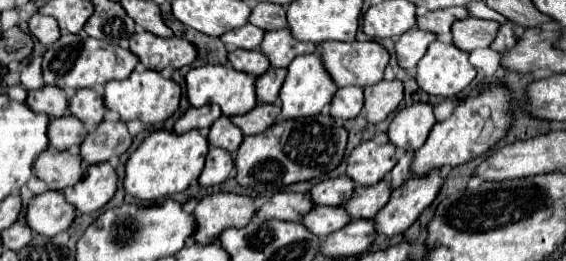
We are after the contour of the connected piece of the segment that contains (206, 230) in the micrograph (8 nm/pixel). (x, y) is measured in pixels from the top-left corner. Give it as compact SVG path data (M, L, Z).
M213 193L201 199L193 215L199 225L193 235L199 243L217 243L229 227L245 227L257 213L255 201L249 195Z

